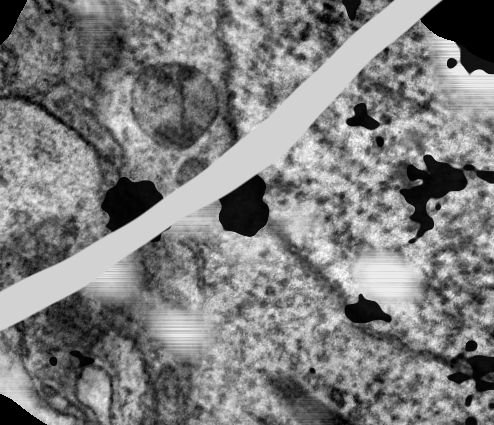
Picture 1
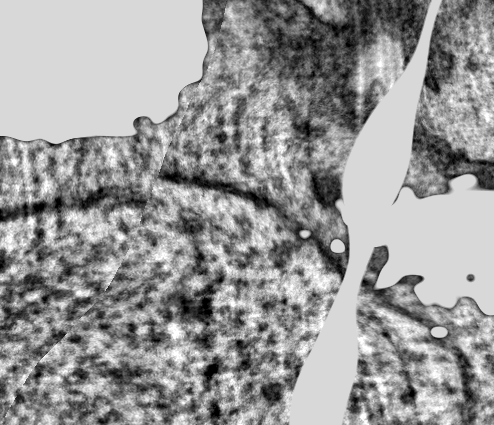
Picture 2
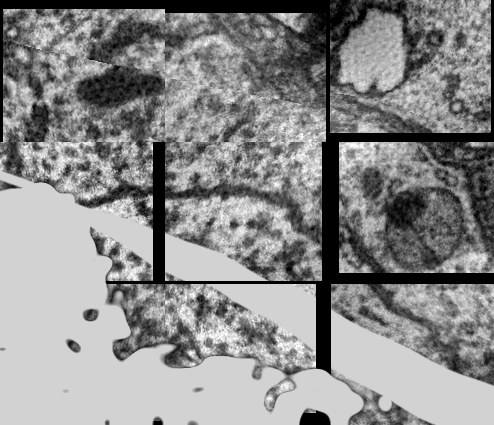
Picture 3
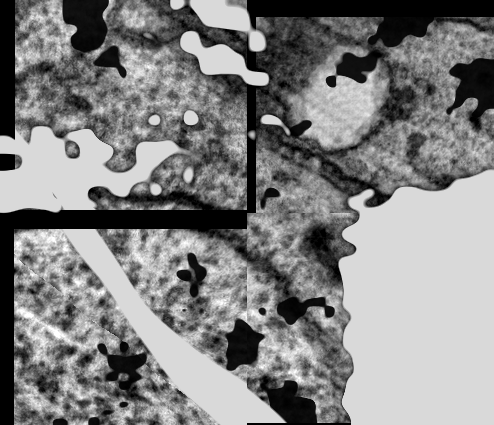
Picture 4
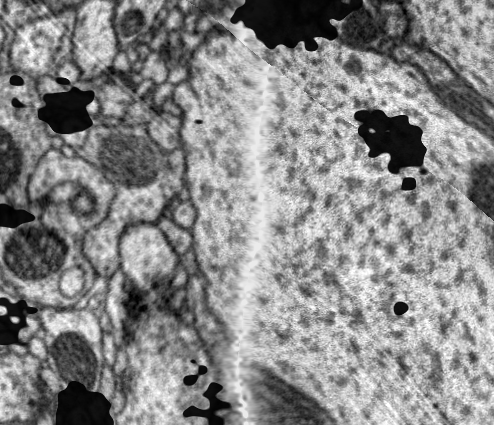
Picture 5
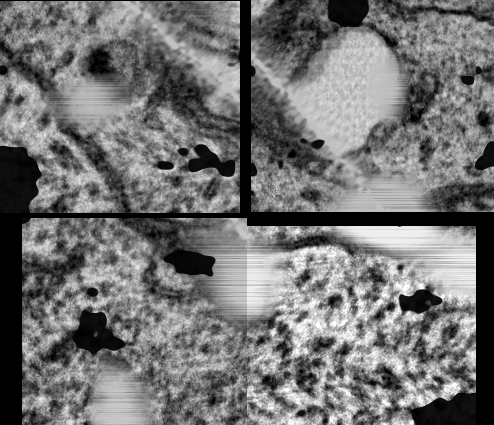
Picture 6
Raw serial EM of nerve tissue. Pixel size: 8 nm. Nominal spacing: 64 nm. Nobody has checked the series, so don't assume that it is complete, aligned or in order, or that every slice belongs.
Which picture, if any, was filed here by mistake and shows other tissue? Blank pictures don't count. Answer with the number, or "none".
5

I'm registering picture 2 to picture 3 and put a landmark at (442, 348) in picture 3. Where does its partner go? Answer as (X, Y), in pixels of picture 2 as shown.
(445, 348)

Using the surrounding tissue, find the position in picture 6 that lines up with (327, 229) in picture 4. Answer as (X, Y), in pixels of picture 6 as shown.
(106, 48)

